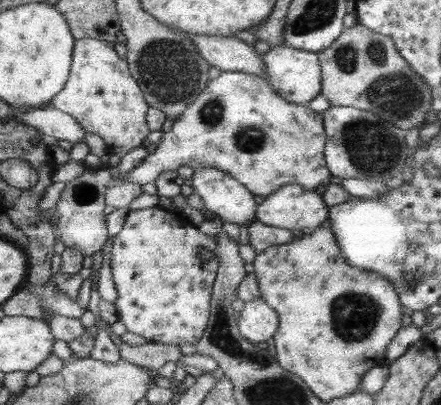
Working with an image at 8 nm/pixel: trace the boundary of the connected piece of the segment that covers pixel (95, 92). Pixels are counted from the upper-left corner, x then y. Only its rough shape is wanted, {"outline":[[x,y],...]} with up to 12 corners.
{"outline":[[75,39],[50,105],[119,158],[150,107],[113,45]]}

